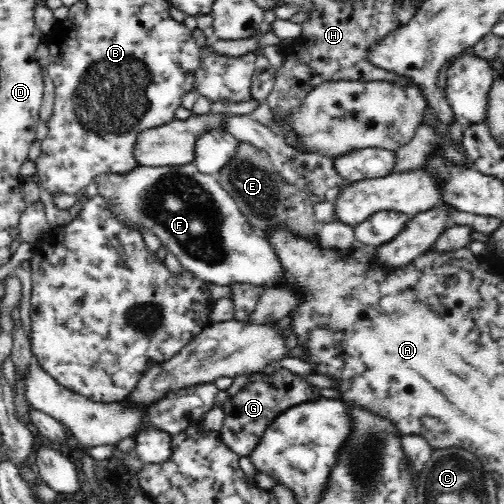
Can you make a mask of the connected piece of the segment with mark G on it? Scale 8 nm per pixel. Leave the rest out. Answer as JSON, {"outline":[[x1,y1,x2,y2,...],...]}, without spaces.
{"outline":[[277,366,277,371,266,373,260,371,246,377,245,384,234,397,229,397,223,404,225,414,221,441,223,441,235,454,250,456,258,442,264,436,264,430,283,410,300,403,320,398,320,389,312,385,306,377,296,374,287,368]]}

